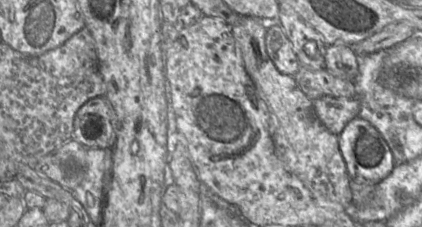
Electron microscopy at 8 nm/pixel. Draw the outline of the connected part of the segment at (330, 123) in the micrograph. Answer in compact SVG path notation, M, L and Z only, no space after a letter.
M325 96L314 100L313 106L322 124L328 131L338 136L360 112L360 102L357 98Z

